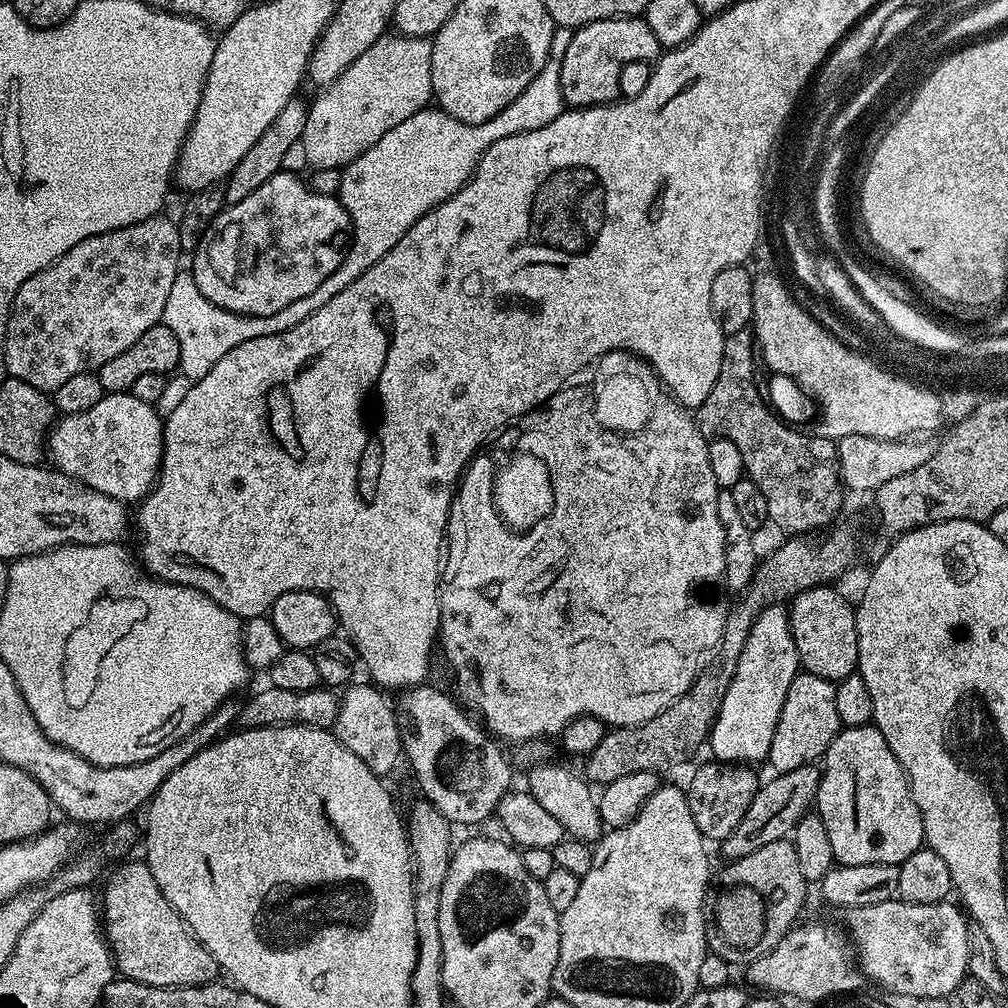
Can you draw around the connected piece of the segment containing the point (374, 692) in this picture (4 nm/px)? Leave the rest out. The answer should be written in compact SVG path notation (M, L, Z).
M356 682L345 687L340 696L340 709L334 725L336 737L342 746L346 746L350 754L358 754L358 758L370 766L372 773L381 778L387 777L387 772L394 771L396 763L402 760L402 728L396 725L398 712L394 704L383 695L387 696L371 682Z

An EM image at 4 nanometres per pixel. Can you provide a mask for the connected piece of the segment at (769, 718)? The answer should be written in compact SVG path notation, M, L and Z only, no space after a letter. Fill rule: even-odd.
M783 603L772 604L750 626L746 646L742 646L742 654L738 658L738 666L730 686L720 703L716 719L712 721L710 745L717 761L726 764L742 764L756 766L756 763L767 761L770 742L774 742L774 730L778 726L778 718L782 714L782 702L786 702L786 690L790 690L790 682L794 682L796 673L801 671L798 650L794 646L794 638L790 630L790 618L787 607Z

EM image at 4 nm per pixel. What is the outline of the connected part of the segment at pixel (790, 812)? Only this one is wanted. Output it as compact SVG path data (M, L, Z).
M815 763L806 766L798 766L798 770L790 770L782 772L771 777L773 780L764 780L760 789L754 794L754 802L750 802L750 810L746 810L746 814L742 814L742 822L738 822L738 826L734 826L734 830L730 830L730 834L722 842L724 848L724 860L731 862L738 858L746 858L746 854L754 854L754 850L760 849L762 846L768 845L770 842L778 842L785 839L795 828L796 823L809 815L810 809L816 803L816 795L818 794L818 786L820 785L820 768Z

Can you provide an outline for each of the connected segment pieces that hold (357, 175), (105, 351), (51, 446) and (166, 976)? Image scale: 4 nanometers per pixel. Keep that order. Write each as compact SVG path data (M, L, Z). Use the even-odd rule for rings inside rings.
M557 27L552 34L552 45L547 62L534 74L534 82L506 106L494 118L477 124L467 124L444 112L444 153L433 154L421 160L388 160L388 135L382 134L380 141L375 142L360 157L354 158L344 166L340 173L340 191L338 199L346 214L352 219L350 243L342 262L318 290L306 294L306 298L298 298L298 302L290 302L290 306L282 306L269 316L239 316L236 312L226 310L222 306L214 306L214 302L204 304L200 308L200 316L180 316L180 324L172 324L174 338L178 338L181 373L188 372L189 381L195 382L205 376L234 346L242 346L242 342L250 342L250 338L262 338L270 334L282 334L294 330L298 322L306 322L310 314L322 310L330 298L342 294L354 278L362 278L378 258L390 254L394 246L432 208L446 202L462 186L466 186L469 178L476 173L478 162L494 142L501 138L510 138L510 134L522 134L530 130L542 130L542 126L550 126L554 118L558 118L566 110L562 98L562 54L566 54L566 46L570 46L573 29Z
M164 214L151 216L134 226L86 238L62 254L62 258L55 260L49 268L22 282L18 294L14 294L6 338L2 341L4 364L11 379L21 380L39 392L51 394L62 386L62 382L74 378L74 374L96 372L110 362L110 358L122 354L122 350L130 350L146 330L161 323L182 259L177 221L166 217Z
M131 391L109 392L98 406L82 414L61 415L46 437L46 452L50 460L52 456L51 463L70 478L80 480L102 494L110 494L110 498L139 502L152 491L160 470L160 456L164 452L164 420L153 405L138 402Z
M147 863L124 864L112 876L112 881L104 888L104 904L102 900L102 935L112 949L114 968L123 979L142 982L146 986L194 986L195 984L211 984L217 979L216 959L197 942L188 923L180 917L166 902L162 890L158 890L158 882L154 882L154 874L150 874Z

